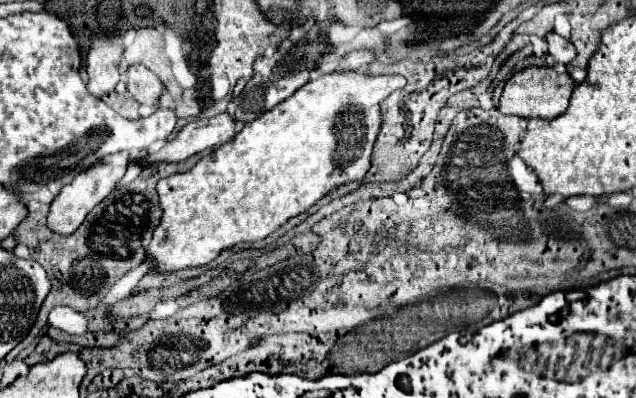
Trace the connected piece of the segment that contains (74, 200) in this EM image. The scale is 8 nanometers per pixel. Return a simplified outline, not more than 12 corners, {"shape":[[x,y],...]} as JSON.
{"shape":[[129,154],[83,170],[53,200],[47,226],[73,234],[127,170]]}

